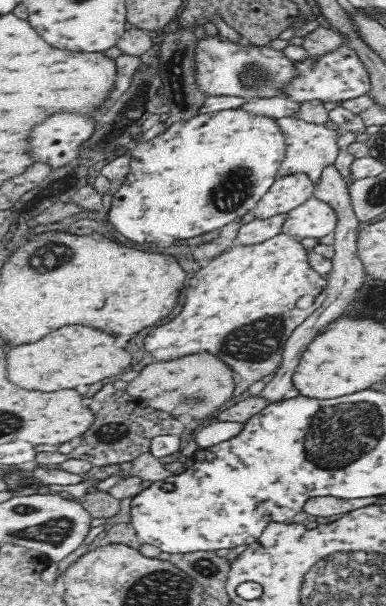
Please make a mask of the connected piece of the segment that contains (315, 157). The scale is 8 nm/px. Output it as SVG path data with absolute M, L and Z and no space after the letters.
M292 116L279 118L276 121L278 121L286 141L286 154L280 164L278 176L284 178L290 174L305 174L316 187L322 178L324 168L335 164L336 158L340 156L338 136L328 126L300 121Z

